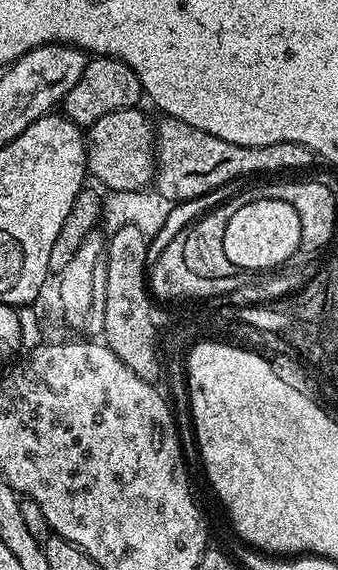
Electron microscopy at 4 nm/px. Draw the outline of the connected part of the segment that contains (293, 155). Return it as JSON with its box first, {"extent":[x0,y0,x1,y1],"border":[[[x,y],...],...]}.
{"extent":[156,116,316,203],"border":[[[163,116],[161,120],[162,122],[159,120],[156,125],[156,191],[175,203],[202,197],[238,177],[246,178],[259,175],[258,173],[278,173],[281,169],[306,169],[313,161],[316,161],[314,152],[300,143],[272,143],[268,147],[240,147],[236,143],[216,139],[216,135],[208,135],[208,131],[200,131],[200,127],[192,127],[175,117]]]}

